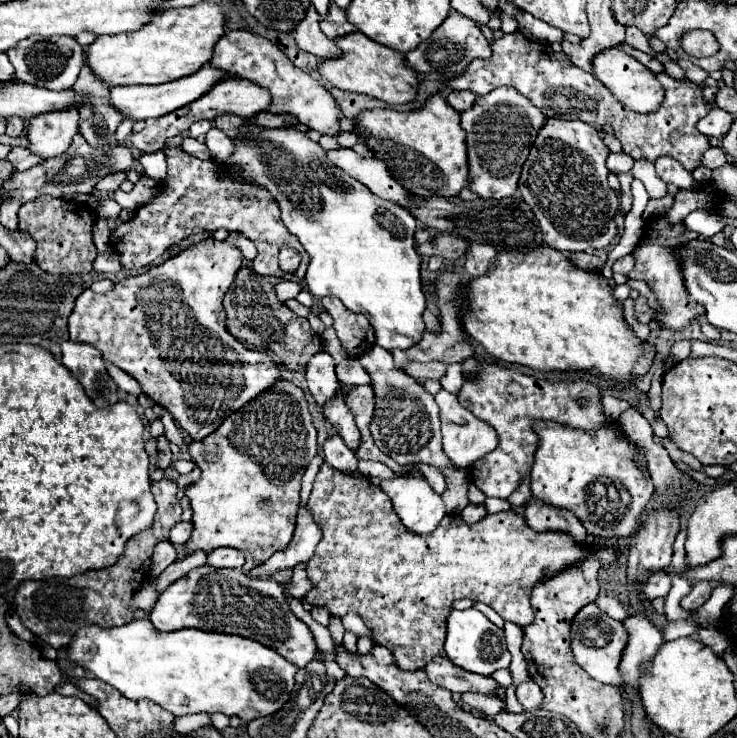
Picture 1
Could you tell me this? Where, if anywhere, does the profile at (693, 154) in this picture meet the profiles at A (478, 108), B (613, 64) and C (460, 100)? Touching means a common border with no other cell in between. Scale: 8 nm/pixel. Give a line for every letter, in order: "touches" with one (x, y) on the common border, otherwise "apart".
A: touches (520, 93)
B: touches (621, 101)
C: touches (464, 89)

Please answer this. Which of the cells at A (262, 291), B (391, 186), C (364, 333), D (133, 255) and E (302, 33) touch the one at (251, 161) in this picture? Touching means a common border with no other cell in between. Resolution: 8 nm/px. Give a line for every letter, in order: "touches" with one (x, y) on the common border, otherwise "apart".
A: apart
B: touches (363, 184)
C: touches (354, 313)
D: touches (279, 210)
E: apart

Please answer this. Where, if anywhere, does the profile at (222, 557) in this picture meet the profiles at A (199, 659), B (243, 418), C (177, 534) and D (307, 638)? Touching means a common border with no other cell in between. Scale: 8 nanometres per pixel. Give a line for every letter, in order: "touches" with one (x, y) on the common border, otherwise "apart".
A: apart
B: touches (229, 547)
C: apart
D: touches (223, 568)

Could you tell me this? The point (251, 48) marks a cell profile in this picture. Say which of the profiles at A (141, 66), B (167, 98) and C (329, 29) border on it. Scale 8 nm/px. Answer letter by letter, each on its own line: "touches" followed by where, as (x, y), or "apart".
A: touches (216, 44)
B: touches (224, 69)
C: apart

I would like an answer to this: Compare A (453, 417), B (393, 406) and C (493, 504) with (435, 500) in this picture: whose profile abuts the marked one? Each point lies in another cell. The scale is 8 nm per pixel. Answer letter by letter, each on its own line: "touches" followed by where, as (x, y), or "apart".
A: apart
B: touches (444, 503)
C: apart

